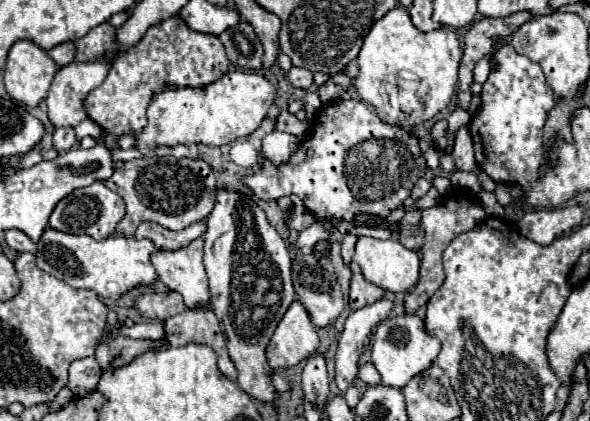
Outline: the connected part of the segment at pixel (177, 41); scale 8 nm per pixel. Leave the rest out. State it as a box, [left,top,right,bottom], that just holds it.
[86,16,230,132]

